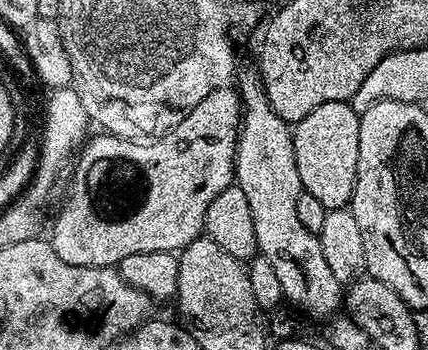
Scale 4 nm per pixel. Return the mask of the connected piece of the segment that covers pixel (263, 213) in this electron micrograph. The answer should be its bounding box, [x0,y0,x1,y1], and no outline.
[234,91,341,322]

